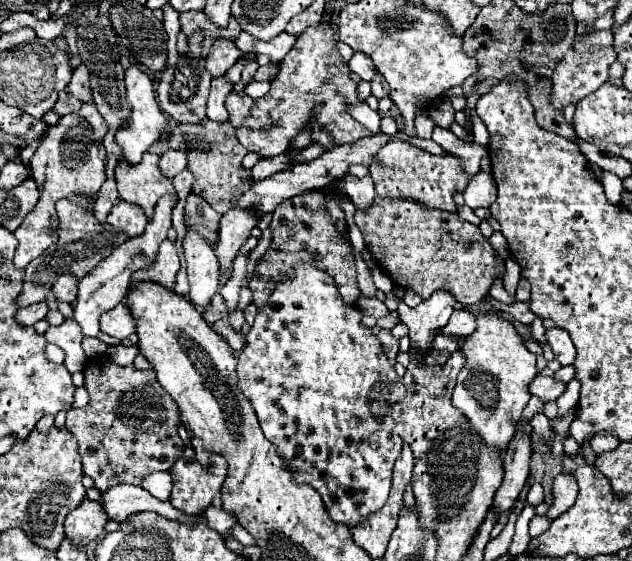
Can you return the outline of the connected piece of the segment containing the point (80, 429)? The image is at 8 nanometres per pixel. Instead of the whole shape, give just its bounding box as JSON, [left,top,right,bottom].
[66,356,184,492]

